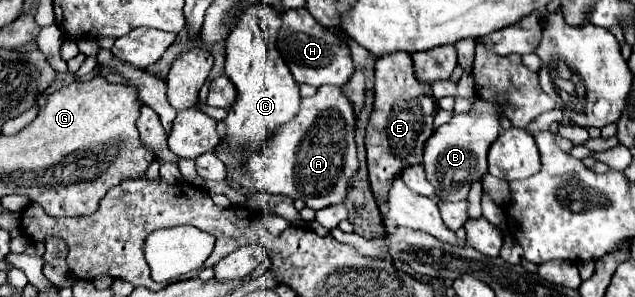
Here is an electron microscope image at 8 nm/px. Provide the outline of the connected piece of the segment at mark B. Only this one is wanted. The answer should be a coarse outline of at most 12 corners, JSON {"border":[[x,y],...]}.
{"border":[[477,100],[423,148],[441,202],[465,200],[487,174],[501,108]]}

